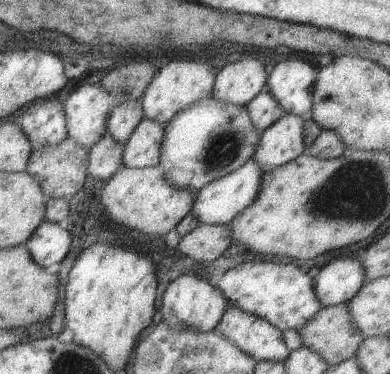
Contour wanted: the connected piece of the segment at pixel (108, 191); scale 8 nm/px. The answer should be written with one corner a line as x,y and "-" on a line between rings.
158,165
150,168
131,169
126,166
109,178
102,191
102,208
108,218
124,228
138,230
144,234
164,236
191,212
192,203
197,193
184,187
178,189
165,179
163,168

